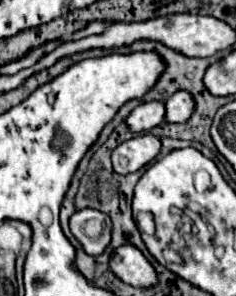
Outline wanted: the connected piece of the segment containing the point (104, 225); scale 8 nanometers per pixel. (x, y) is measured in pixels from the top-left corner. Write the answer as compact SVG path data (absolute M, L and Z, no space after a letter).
M81 209L71 217L69 225L87 255L97 257L111 243L111 219L101 211Z

